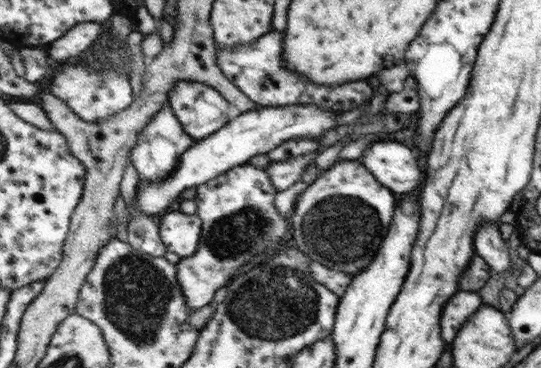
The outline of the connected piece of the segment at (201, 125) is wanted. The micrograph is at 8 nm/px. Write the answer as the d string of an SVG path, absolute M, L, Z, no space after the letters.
M176 82L170 104L195 140L216 133L229 122L228 100L208 83Z

